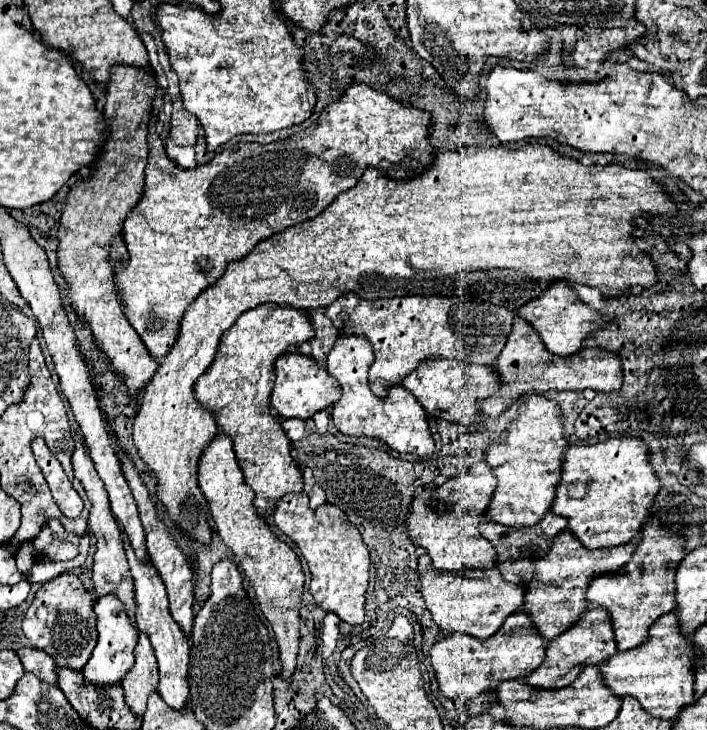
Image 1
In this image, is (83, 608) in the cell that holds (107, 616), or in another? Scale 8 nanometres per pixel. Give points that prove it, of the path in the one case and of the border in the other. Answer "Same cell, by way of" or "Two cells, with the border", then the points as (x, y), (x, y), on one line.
Two cells, with the border (82, 671), (82, 668), (90, 660), (99, 636), (96, 628), (97, 616), (94, 612), (95, 599)

